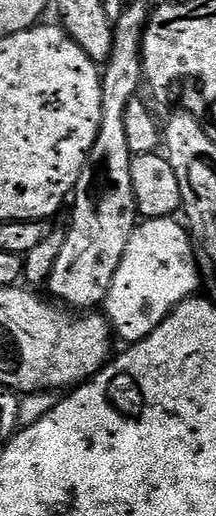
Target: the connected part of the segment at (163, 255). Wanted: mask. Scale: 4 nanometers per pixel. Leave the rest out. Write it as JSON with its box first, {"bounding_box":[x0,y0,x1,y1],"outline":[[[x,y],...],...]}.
{"bounding_box":[103,217,200,343],"outline":[[[153,217],[138,222],[127,243],[127,251],[119,263],[119,271],[115,271],[115,279],[111,279],[111,291],[103,306],[104,316],[109,318],[114,334],[118,338],[126,337],[126,342],[129,343],[141,341],[151,335],[151,331],[155,331],[155,327],[159,327],[159,323],[163,323],[167,315],[171,315],[176,305],[182,305],[187,298],[194,296],[200,290],[196,256],[198,254],[192,234],[178,218]]]}

